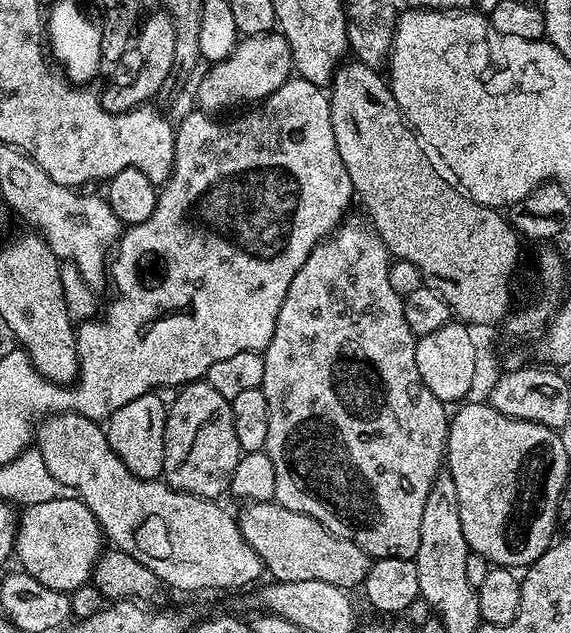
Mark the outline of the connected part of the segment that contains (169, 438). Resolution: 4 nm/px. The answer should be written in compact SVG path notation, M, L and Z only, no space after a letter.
M207 381L189 383L179 388L177 395L180 396L167 408L164 426L163 482L175 491L219 500L220 494L228 491L242 454L234 434L232 404Z

